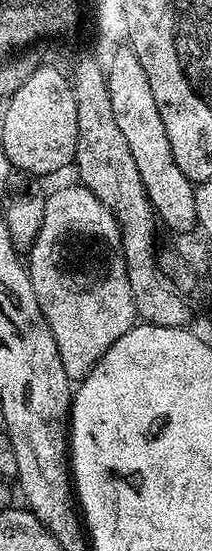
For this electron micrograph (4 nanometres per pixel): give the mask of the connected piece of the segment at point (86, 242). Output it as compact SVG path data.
M81 184L54 191L49 198L43 199L43 204L41 228L26 254L28 275L34 296L38 296L38 304L46 316L46 324L50 324L50 332L54 332L54 344L58 344L62 368L66 368L68 378L79 380L89 374L114 340L126 336L126 332L138 322L130 280L127 279L120 226L106 204Z

